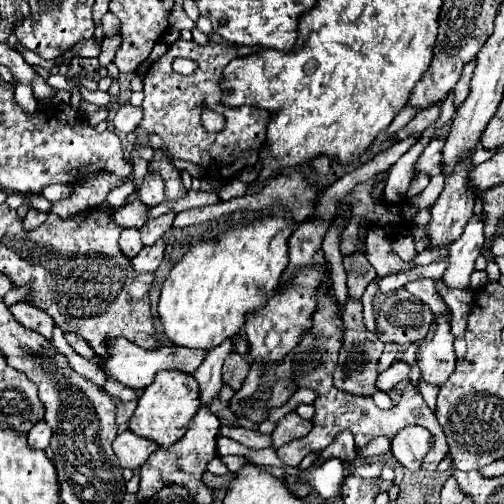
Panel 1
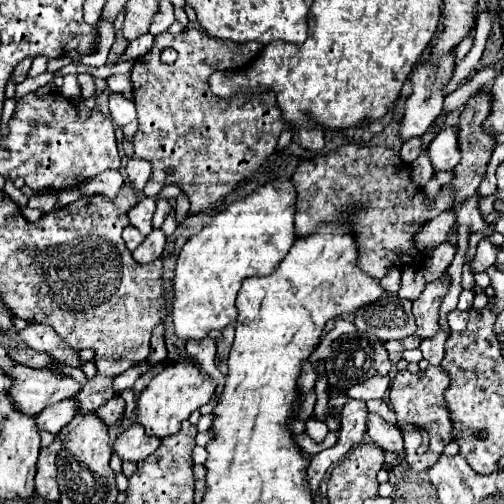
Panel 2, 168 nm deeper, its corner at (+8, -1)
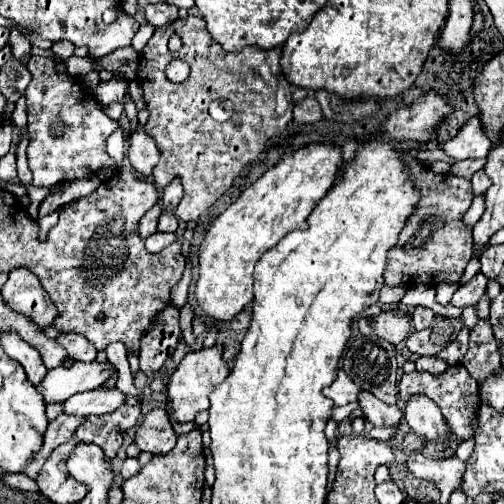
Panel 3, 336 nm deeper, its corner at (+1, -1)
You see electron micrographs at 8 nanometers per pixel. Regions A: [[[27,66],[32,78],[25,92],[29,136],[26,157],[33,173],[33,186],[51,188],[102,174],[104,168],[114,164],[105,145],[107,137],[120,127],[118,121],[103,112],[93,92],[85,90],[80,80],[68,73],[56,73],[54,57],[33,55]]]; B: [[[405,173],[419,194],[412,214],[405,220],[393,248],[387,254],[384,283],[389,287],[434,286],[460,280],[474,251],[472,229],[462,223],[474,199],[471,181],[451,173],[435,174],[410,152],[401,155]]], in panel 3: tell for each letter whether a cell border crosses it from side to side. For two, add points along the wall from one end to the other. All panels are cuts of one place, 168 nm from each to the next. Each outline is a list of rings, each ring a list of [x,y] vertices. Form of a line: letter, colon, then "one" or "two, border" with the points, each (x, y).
A: one
B: one

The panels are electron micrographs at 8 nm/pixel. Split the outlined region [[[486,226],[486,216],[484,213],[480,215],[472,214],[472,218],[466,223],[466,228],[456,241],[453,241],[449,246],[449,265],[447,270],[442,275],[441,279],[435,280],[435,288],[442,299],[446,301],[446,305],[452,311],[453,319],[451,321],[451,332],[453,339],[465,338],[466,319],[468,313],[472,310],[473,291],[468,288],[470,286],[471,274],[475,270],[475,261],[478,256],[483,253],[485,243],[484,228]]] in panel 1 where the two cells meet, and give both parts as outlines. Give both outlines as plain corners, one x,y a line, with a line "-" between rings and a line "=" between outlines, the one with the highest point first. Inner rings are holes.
483,212
480,215
472,214
462,236
451,243
448,249
450,263
441,278
445,286
461,289
470,286
476,258
483,253
485,226
486,216
=
441,279
435,280
435,288
452,311
451,332
453,339
465,338
466,319
473,305
473,291
470,291
468,287
463,289
447,287

